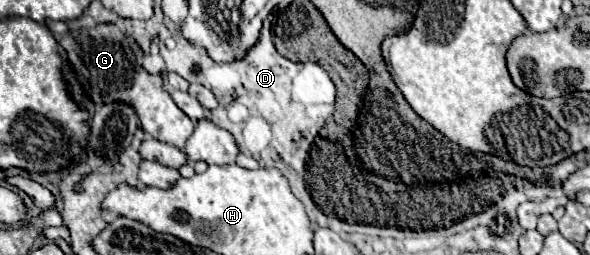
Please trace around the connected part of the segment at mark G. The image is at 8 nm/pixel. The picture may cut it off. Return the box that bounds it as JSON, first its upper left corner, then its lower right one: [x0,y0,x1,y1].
[58,23,194,149]

